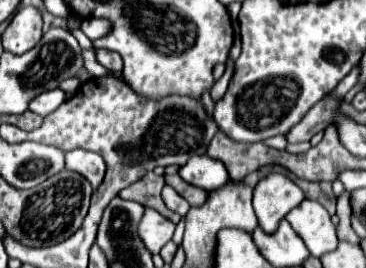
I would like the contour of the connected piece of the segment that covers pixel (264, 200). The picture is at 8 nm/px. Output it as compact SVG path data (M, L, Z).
M270 173L254 187L254 211L258 225L266 233L274 233L280 219L302 203L302 189L282 173Z

